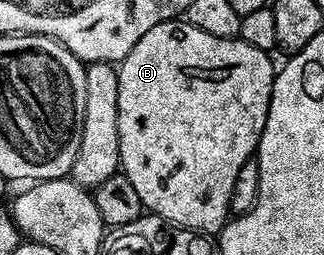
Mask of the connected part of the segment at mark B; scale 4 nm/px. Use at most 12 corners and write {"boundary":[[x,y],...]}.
{"boundary":[[183,18],[118,64],[122,174],[197,233],[260,145],[269,52]]}

